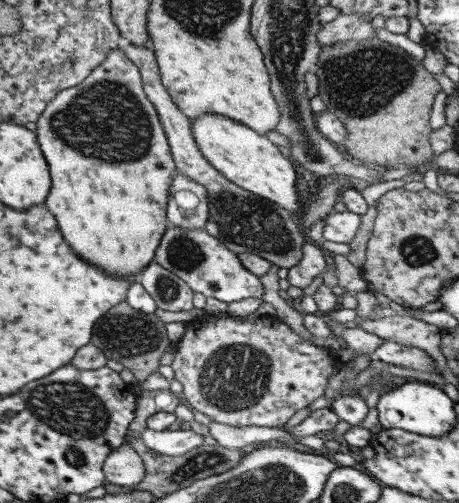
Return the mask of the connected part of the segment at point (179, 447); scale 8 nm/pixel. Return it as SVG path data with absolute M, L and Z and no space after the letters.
M189 428L178 430L142 431L142 442L146 449L154 451L156 455L170 455L176 457L202 445L202 437L196 435Z

